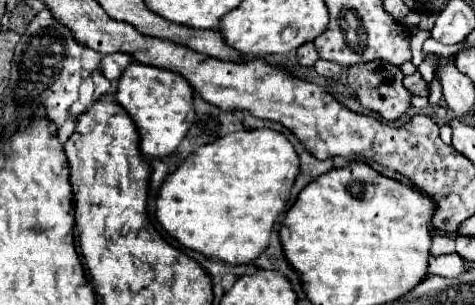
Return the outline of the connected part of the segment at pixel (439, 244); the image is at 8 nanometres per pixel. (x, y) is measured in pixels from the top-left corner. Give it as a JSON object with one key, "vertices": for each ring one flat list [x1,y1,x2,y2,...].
{"vertices":[[435,234,433,236,433,246,431,246,433,254,449,254,455,250,455,240,449,234]]}

